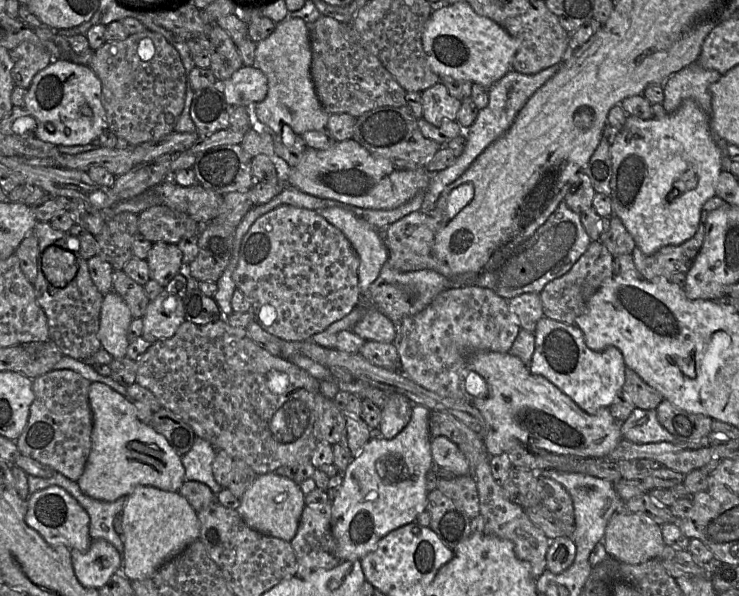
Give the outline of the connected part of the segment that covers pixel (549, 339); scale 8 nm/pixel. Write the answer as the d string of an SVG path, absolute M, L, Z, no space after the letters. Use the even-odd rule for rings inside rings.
M546 316L537 322L534 336L535 349L529 365L530 372L545 377L586 413L595 414L602 408L609 408L622 392L627 367L616 347L593 351L586 345L579 327Z

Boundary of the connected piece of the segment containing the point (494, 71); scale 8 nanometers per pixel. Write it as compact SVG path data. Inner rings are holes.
M466 1L433 10L422 33L428 63L439 78L470 80L489 89L513 70L519 42L495 21L478 15Z

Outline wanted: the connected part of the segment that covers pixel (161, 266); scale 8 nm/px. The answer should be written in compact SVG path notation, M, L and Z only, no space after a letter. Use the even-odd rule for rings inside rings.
M154 242L146 258L149 276L163 287L181 271L183 253L177 244Z

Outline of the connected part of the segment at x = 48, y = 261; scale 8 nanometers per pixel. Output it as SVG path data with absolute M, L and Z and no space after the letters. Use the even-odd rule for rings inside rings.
M52 245L41 255L42 270L46 279L55 287L64 287L77 274L75 255L66 248Z

